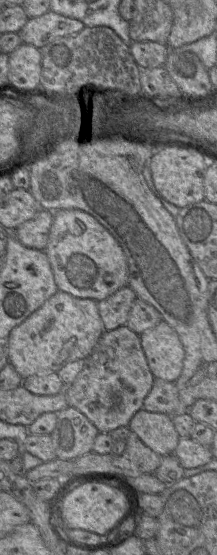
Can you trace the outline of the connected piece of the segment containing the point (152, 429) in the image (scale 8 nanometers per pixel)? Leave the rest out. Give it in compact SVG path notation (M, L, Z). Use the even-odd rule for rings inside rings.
M140 409L131 418L128 428L160 456L174 454L180 439L172 416L165 413Z

